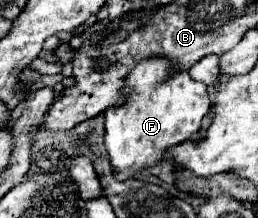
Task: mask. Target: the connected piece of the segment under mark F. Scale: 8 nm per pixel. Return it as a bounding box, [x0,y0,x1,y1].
[104,58,210,180]

